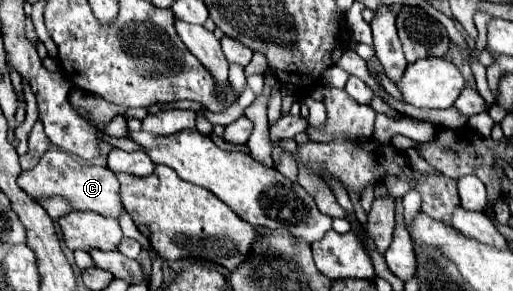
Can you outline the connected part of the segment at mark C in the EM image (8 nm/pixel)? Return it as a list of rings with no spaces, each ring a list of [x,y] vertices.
[[[53,148],[47,150],[47,156],[39,160],[35,170],[21,172],[17,184],[33,198],[45,200],[49,196],[65,198],[73,210],[93,210],[105,218],[119,218],[123,214],[123,204],[119,198],[119,182],[109,168],[103,166],[83,166],[71,154]]]

